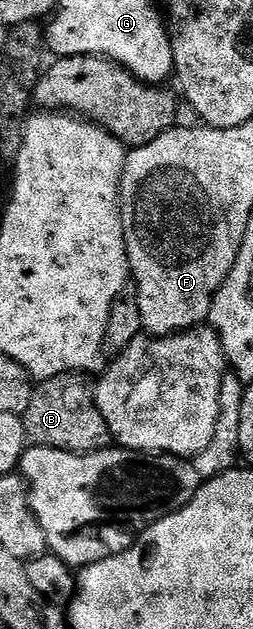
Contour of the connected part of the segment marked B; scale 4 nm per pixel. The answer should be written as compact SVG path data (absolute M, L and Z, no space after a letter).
M82 374L58 375L42 380L32 390L29 409L22 415L23 428L34 446L76 451L88 455L90 451L102 451L112 446L111 430L105 425L105 417L95 404L92 388Z

